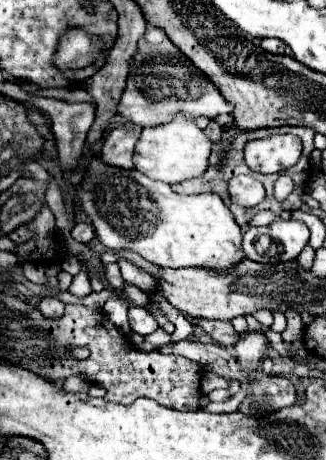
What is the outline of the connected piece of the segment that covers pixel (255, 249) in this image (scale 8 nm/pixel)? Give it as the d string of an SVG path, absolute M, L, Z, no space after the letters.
M278 220L270 226L250 228L244 234L242 250L248 260L276 264L294 260L308 244L308 228L298 220Z

